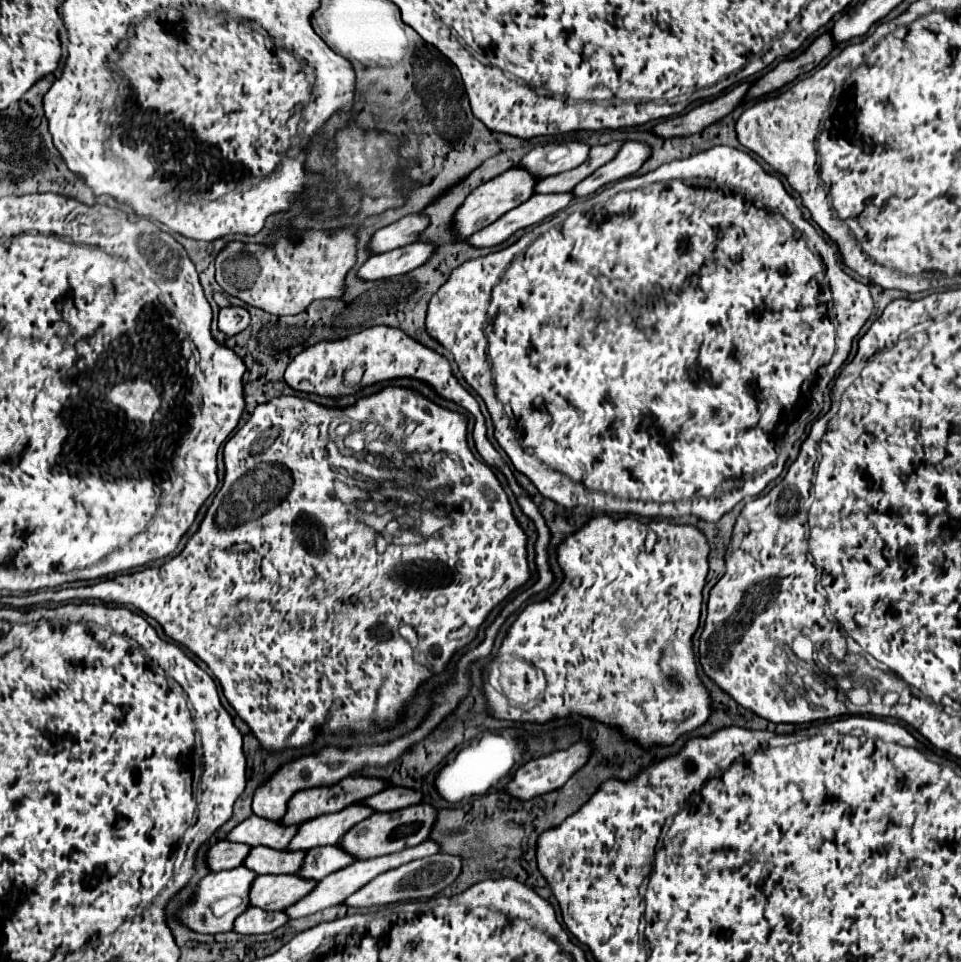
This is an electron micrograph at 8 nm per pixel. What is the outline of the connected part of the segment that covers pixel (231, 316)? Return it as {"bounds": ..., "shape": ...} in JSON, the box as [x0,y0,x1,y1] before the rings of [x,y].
{"bounds":[219,305,251,337],"shape":[[[229,305],[219,311],[219,329],[229,337],[241,333],[249,325],[249,321],[251,321],[251,317],[245,307]]]}

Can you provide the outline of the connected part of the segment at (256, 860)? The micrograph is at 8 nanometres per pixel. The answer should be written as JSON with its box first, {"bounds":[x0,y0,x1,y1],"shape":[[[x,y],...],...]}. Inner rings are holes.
{"bounds":[243,847,307,875],"shape":[[[253,847],[243,865],[259,875],[281,875],[281,873],[295,875],[301,871],[305,853],[307,851],[279,851],[279,849]]]}

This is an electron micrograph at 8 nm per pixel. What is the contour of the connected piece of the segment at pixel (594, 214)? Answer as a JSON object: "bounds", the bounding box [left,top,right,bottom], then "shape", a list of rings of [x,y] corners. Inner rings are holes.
{"bounds":[425,145,873,523],"shape":[[[717,145],[717,147],[711,147],[711,149],[707,149],[707,151],[701,151],[701,153],[697,153],[697,155],[691,155],[691,157],[687,157],[687,159],[679,159],[679,161],[671,161],[671,163],[665,163],[665,165],[661,165],[661,167],[659,167],[659,169],[655,169],[655,171],[651,171],[651,173],[645,173],[645,174],[643,174],[643,175],[637,175],[637,176],[633,176],[633,177],[627,177],[627,178],[625,178],[625,179],[623,179],[623,180],[621,180],[621,181],[619,181],[619,182],[617,182],[617,183],[615,183],[615,184],[613,184],[613,185],[611,185],[611,186],[608,186],[608,187],[606,187],[606,188],[604,188],[604,189],[603,189],[603,190],[601,190],[601,191],[600,191],[600,192],[599,192],[599,193],[596,193],[596,194],[595,194],[595,195],[594,195],[594,196],[592,196],[592,197],[591,197],[591,199],[587,199],[587,201],[575,201],[575,203],[573,203],[573,205],[569,205],[569,207],[567,207],[567,209],[563,209],[563,211],[559,211],[559,213],[557,213],[557,215],[555,215],[555,217],[551,217],[551,219],[549,219],[549,221],[545,221],[545,223],[541,223],[541,225],[537,225],[537,227],[533,227],[533,229],[531,229],[531,231],[527,231],[527,233],[525,233],[525,235],[521,235],[521,237],[519,237],[519,239],[517,239],[517,241],[515,241],[515,243],[513,243],[513,245],[509,245],[509,247],[505,247],[505,249],[501,249],[501,251],[493,251],[493,253],[489,253],[489,255],[485,255],[485,257],[477,257],[477,259],[469,259],[469,261],[465,261],[465,265],[459,265],[459,267],[457,267],[457,269],[455,269],[455,271],[453,271],[453,273],[451,273],[451,277],[449,277],[449,281],[447,281],[447,283],[445,283],[445,285],[443,285],[443,287],[441,287],[441,289],[439,289],[439,291],[437,291],[437,293],[435,293],[435,295],[433,295],[433,297],[431,297],[431,301],[429,301],[429,311],[427,311],[427,323],[425,323],[425,325],[427,325],[427,333],[429,333],[429,335],[431,335],[431,337],[435,337],[435,339],[437,339],[437,341],[439,341],[439,343],[441,343],[441,345],[443,345],[443,347],[445,347],[445,349],[449,349],[449,351],[451,351],[451,353],[453,353],[453,357],[455,357],[455,361],[457,361],[457,365],[458,365],[458,367],[459,367],[459,370],[460,370],[460,373],[461,373],[461,375],[462,375],[462,377],[463,377],[463,378],[464,378],[464,380],[465,380],[465,381],[467,381],[467,383],[469,383],[469,385],[471,385],[471,387],[473,387],[473,389],[475,389],[475,391],[477,391],[477,393],[479,393],[479,395],[481,395],[481,397],[483,397],[483,401],[485,401],[485,405],[487,405],[487,409],[489,409],[489,413],[491,413],[491,419],[493,419],[493,425],[495,425],[495,439],[497,439],[497,443],[499,443],[499,445],[501,445],[501,449],[503,449],[503,451],[505,451],[505,453],[507,453],[507,455],[509,455],[509,459],[511,459],[511,463],[513,463],[513,465],[515,465],[515,469],[517,469],[517,471],[521,471],[521,473],[523,473],[523,475],[527,475],[527,477],[529,477],[529,479],[531,479],[531,481],[533,481],[533,485],[535,485],[535,487],[537,487],[537,489],[539,489],[539,493],[541,493],[541,495],[543,495],[543,497],[547,497],[547,499],[553,499],[553,501],[557,501],[557,503],[559,503],[559,505],[563,505],[563,507],[565,507],[565,509],[575,509],[575,507],[595,507],[595,511],[597,511],[597,513],[599,513],[599,511],[601,511],[601,513],[617,513],[617,515],[625,515],[625,513],[637,513],[637,515],[643,515],[643,517],[683,517],[683,515],[693,515],[693,517],[697,517],[697,519],[703,519],[703,521],[709,521],[709,523],[717,523],[717,521],[719,521],[719,519],[721,519],[721,517],[723,517],[723,515],[725,515],[725,513],[729,513],[729,511],[731,511],[731,509],[733,509],[733,507],[735,507],[735,505],[737,505],[737,503],[739,503],[739,501],[743,501],[743,499],[745,499],[745,497],[755,497],[755,495],[759,495],[759,493],[761,493],[761,491],[763,491],[763,489],[765,489],[765,487],[767,487],[767,485],[769,485],[769,483],[771,483],[771,481],[773,481],[773,479],[777,479],[777,477],[779,477],[779,475],[781,475],[781,471],[783,471],[783,468],[784,468],[784,465],[785,465],[785,463],[786,463],[786,460],[787,460],[787,451],[783,451],[783,447],[785,447],[785,449],[791,449],[791,447],[793,447],[793,437],[795,437],[795,435],[801,435],[801,433],[807,433],[807,427],[809,427],[809,423],[811,423],[811,421],[813,421],[813,419],[815,419],[815,417],[817,417],[817,413],[819,413],[819,411],[821,411],[821,409],[819,409],[819,405],[817,405],[817,399],[815,399],[815,395],[813,395],[813,393],[819,393],[819,385],[817,385],[817,381],[819,381],[819,377],[821,377],[821,373],[823,373],[823,375],[825,375],[825,371],[823,371],[823,369],[827,369],[827,367],[829,367],[829,369],[827,369],[827,375],[829,375],[829,381],[831,381],[831,379],[835,379],[835,377],[836,377],[836,375],[837,375],[837,372],[838,372],[838,371],[839,371],[839,365],[843,365],[843,363],[845,363],[845,359],[847,359],[847,357],[849,357],[849,351],[851,351],[851,343],[853,343],[853,339],[855,339],[855,335],[857,335],[857,333],[859,333],[859,331],[861,331],[861,327],[863,327],[863,323],[865,323],[865,321],[867,321],[867,319],[869,319],[869,315],[871,315],[871,313],[873,313],[873,299],[871,299],[871,293],[869,293],[869,287],[867,287],[867,285],[863,285],[863,283],[859,283],[859,281],[855,281],[855,279],[853,279],[853,277],[849,277],[849,275],[847,275],[847,273],[845,273],[845,271],[843,271],[843,269],[841,269],[841,263],[839,263],[839,257],[837,257],[837,250],[838,250],[838,249],[837,249],[837,246],[836,246],[836,245],[835,245],[835,244],[833,244],[833,243],[829,243],[829,242],[827,242],[827,241],[826,241],[826,240],[825,240],[825,239],[824,239],[824,238],[823,238],[823,237],[822,237],[822,235],[819,235],[819,233],[817,233],[817,231],[815,231],[815,227],[811,227],[811,225],[809,225],[809,223],[807,223],[807,221],[805,221],[805,219],[803,219],[803,213],[801,213],[801,209],[799,209],[799,205],[797,205],[797,200],[796,200],[796,199],[793,199],[793,197],[791,197],[791,195],[789,195],[789,193],[787,193],[787,191],[785,191],[785,187],[784,187],[784,186],[783,186],[783,183],[782,183],[782,182],[781,182],[781,181],[780,181],[780,179],[779,179],[779,178],[778,178],[778,177],[777,177],[777,176],[775,176],[775,175],[773,175],[773,174],[770,174],[770,173],[765,173],[765,171],[763,171],[763,169],[761,169],[761,165],[759,165],[759,163],[757,163],[757,161],[755,161],[755,159],[753,159],[753,157],[751,157],[751,155],[749,155],[749,153],[745,153],[745,151],[737,151],[737,149],[733,149],[733,147],[725,147],[725,145]],[[809,235],[811,235],[811,243],[815,243],[815,251],[811,251],[811,249],[809,249]],[[807,383],[811,383],[811,385],[817,385],[817,387],[815,387],[815,389],[811,389],[811,393],[809,393],[809,397],[807,397],[807,407],[805,407],[805,399],[801,399],[801,391],[803,391],[803,385],[807,385]]]}

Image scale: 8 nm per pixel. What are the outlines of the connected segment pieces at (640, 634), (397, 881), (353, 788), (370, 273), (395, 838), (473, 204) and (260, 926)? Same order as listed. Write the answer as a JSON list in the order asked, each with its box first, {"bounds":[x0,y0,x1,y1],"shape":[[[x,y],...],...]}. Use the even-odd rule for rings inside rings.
[{"bounds":[483,515,709,747],"shape":[[[605,515],[605,517],[591,519],[583,529],[569,535],[565,539],[565,543],[559,545],[559,565],[561,565],[561,569],[565,573],[563,585],[547,601],[527,605],[525,611],[517,617],[517,621],[511,625],[505,641],[503,641],[503,647],[501,647],[505,651],[505,655],[525,659],[531,665],[535,665],[537,669],[541,669],[545,673],[547,687],[545,689],[493,689],[489,685],[489,671],[496,668],[496,666],[500,671],[500,666],[503,663],[494,663],[492,661],[486,664],[483,670],[483,691],[487,695],[489,713],[493,717],[545,723],[545,721],[549,721],[553,717],[565,717],[569,713],[581,713],[581,715],[593,717],[597,721],[621,727],[625,735],[629,735],[631,739],[637,739],[643,747],[649,747],[653,743],[671,745],[679,735],[689,733],[689,731],[697,729],[699,725],[703,725],[707,721],[707,717],[709,717],[709,695],[707,695],[705,687],[701,685],[701,681],[697,679],[697,667],[695,667],[695,657],[693,657],[693,649],[691,649],[691,637],[693,637],[693,633],[695,633],[695,629],[699,625],[699,615],[701,615],[701,591],[703,591],[705,577],[707,577],[707,571],[709,571],[709,565],[707,565],[709,545],[707,545],[705,535],[699,533],[699,529],[693,527],[693,525],[673,525],[669,521],[659,521],[659,533],[657,533],[659,539],[655,543],[655,549],[651,553],[647,553],[645,551],[647,529],[649,529],[649,525],[643,525],[643,523],[635,521],[635,519],[613,519],[613,517]],[[532,701],[537,705],[533,709],[528,709],[527,704]]]},{"bounds":[345,853,463,907],"shape":[[[437,853],[433,857],[417,859],[417,861],[401,865],[399,869],[391,869],[375,877],[365,887],[355,891],[345,903],[351,907],[371,907],[371,905],[387,905],[395,901],[407,901],[407,899],[431,899],[441,889],[457,881],[457,877],[461,875],[461,867],[463,867],[463,857],[449,855],[449,853]]]},{"bounds":[281,777,389,825],"shape":[[[347,777],[341,779],[337,785],[331,787],[319,787],[319,789],[305,789],[299,791],[287,807],[285,817],[281,823],[293,825],[293,823],[305,823],[309,819],[315,819],[325,813],[335,813],[351,803],[359,803],[379,791],[389,787],[389,781],[379,781],[375,777]]]},{"bounds":[359,241,437,281],"shape":[[[415,241],[415,243],[409,243],[409,245],[397,247],[389,253],[373,255],[359,269],[359,277],[367,279],[367,281],[377,281],[377,279],[409,273],[415,267],[425,265],[425,261],[429,261],[429,257],[435,253],[435,249],[437,247],[433,243]]]},{"bounds":[339,803,437,859],"shape":[[[419,803],[389,813],[373,813],[365,821],[357,823],[351,831],[347,831],[339,845],[357,859],[371,859],[379,855],[397,853],[405,847],[413,847],[427,841],[429,833],[433,831],[433,821],[437,821],[437,809],[429,803]]]},{"bounds":[455,169,537,237],"shape":[[[509,169],[509,173],[501,173],[497,177],[493,177],[493,181],[487,181],[485,185],[477,187],[461,205],[461,209],[455,215],[455,225],[457,225],[457,233],[461,237],[471,237],[475,231],[491,225],[493,221],[497,221],[501,215],[505,215],[507,211],[511,211],[513,207],[519,207],[521,203],[525,203],[533,193],[535,193],[535,185],[537,181],[533,181],[533,177],[529,177],[529,173],[525,173],[525,169]]]},{"bounds":[235,907,289,935],"shape":[[[257,907],[245,909],[235,921],[235,931],[243,935],[257,935],[257,933],[269,933],[275,931],[277,927],[285,925],[289,921],[285,911],[265,911]]]}]

